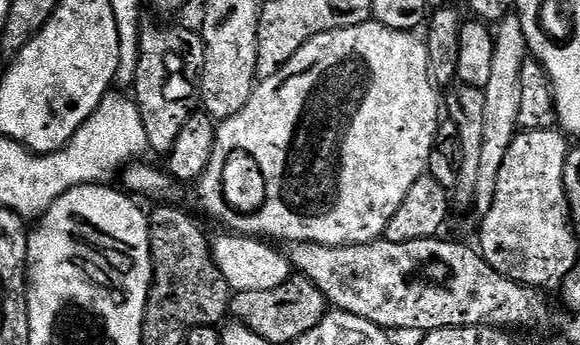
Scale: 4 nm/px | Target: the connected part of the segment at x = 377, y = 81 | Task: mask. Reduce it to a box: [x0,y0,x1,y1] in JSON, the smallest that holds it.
[197,22,441,247]

